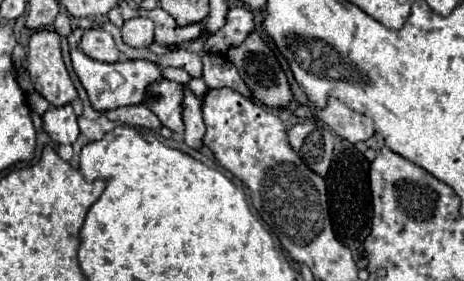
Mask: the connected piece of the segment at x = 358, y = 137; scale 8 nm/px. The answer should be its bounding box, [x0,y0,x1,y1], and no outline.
[293,100,373,144]

